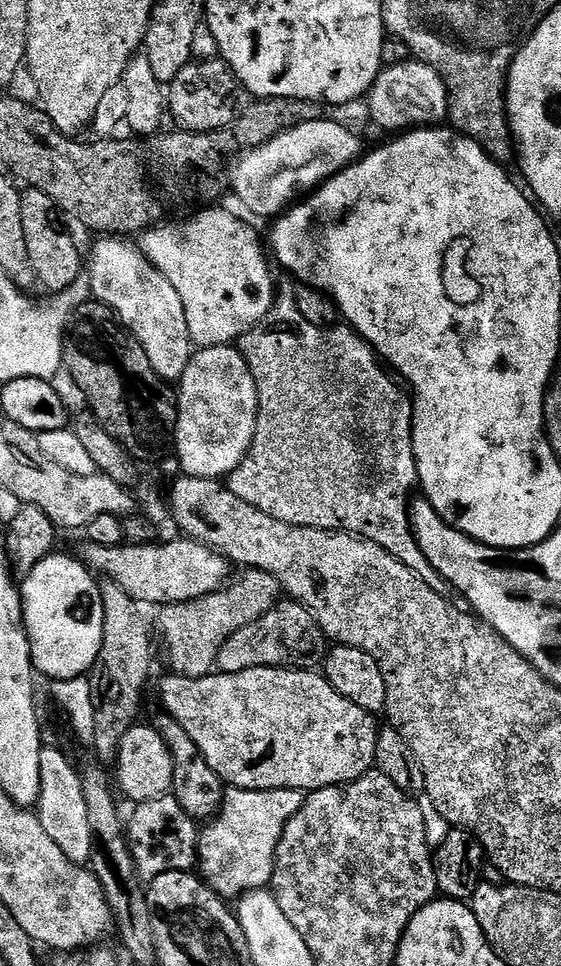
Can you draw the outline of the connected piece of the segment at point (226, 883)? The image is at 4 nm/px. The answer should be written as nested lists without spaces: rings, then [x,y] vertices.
[[[227,787],[227,796],[232,800],[246,802],[254,800],[253,808],[242,806],[239,815],[218,814],[211,822],[210,830],[222,838],[206,833],[204,827],[190,826],[182,832],[182,842],[198,846],[202,852],[200,868],[197,875],[225,900],[234,900],[249,890],[265,889],[272,881],[275,861],[275,846],[270,843],[272,836],[281,838],[288,823],[293,821],[305,804],[305,793],[296,788],[279,788],[278,790],[246,791],[244,788]]]

